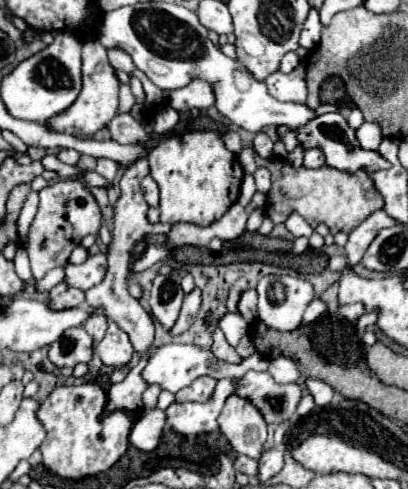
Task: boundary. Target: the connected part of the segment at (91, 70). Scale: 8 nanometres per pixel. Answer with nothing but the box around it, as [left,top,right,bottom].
[48,40,120,136]

